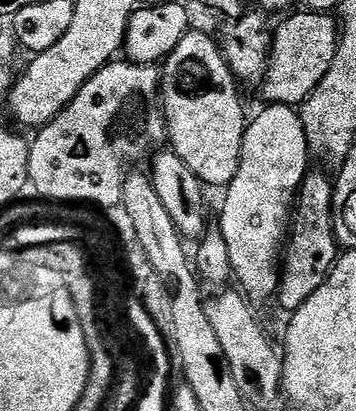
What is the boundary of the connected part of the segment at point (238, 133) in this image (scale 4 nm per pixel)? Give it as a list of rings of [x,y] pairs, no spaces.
[[[198,28],[188,30],[161,66],[161,97],[170,149],[207,188],[226,188],[237,174],[242,138],[249,123],[238,88],[220,43]]]

